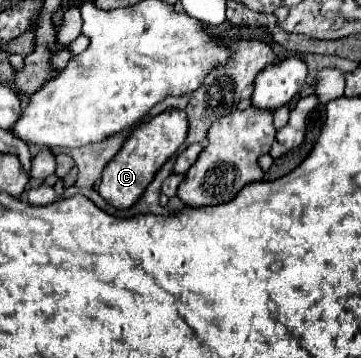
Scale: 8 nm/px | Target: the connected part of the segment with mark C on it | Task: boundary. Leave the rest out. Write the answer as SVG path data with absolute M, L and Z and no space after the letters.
M165 111L151 121L135 127L121 147L121 151L105 165L103 179L97 187L99 195L111 203L117 209L129 209L139 201L147 185L153 181L155 173L161 169L161 165L181 147L181 143L187 137L187 117L183 111Z

